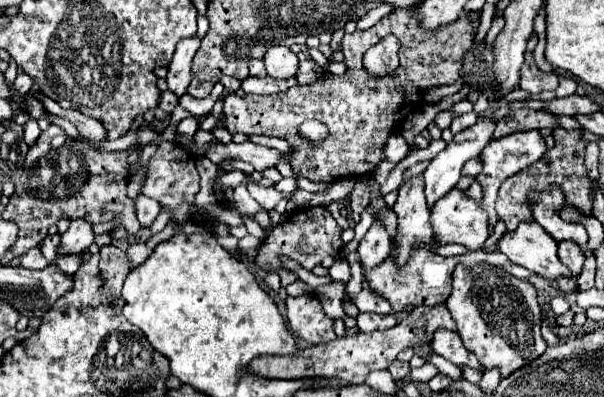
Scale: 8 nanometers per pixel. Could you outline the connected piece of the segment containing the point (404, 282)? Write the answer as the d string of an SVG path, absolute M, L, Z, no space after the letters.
M413 248L411 250L411 256L409 260L403 264L403 266L397 266L395 260L389 258L383 260L379 266L375 268L367 268L365 272L365 280L369 282L369 286L383 294L383 298L389 300L389 304L393 306L395 312L403 312L409 304L411 306L435 306L435 304L443 304L449 294L451 294L451 276L453 276L453 270L457 264L463 264L463 266L475 266L479 262L491 262L495 266L501 266L505 270L509 270L511 274L515 274L515 278L519 280L529 280L531 278L531 272L527 268L519 268L515 264L509 262L509 258L501 252L483 252L483 250L475 250L475 252L467 252L463 256L453 256L453 258L443 258L439 254L435 254L433 250L427 250L427 248Z

